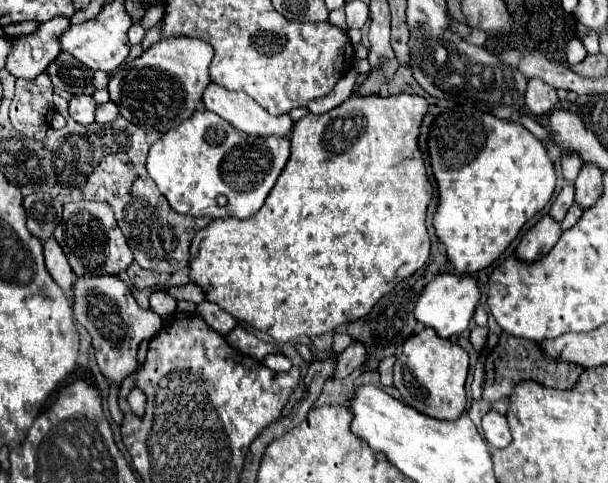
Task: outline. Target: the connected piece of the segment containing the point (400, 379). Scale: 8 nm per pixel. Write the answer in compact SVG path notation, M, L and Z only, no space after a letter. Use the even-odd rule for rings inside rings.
M425 328L403 342L393 368L395 388L401 392L403 400L421 414L439 420L455 420L465 410L467 366L469 356L459 344L447 338L439 338L435 330Z

